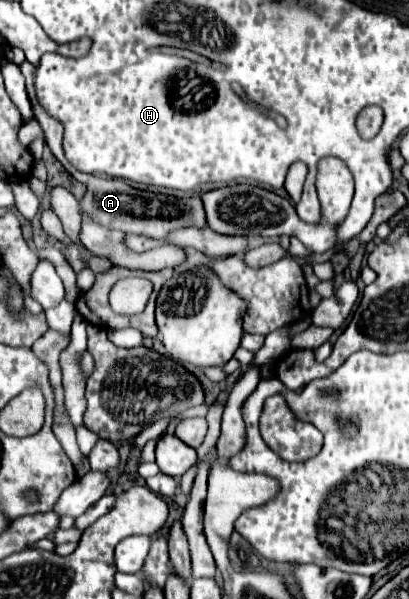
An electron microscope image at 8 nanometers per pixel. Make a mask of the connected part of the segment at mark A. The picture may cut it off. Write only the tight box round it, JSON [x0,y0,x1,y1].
[81,176,205,238]

